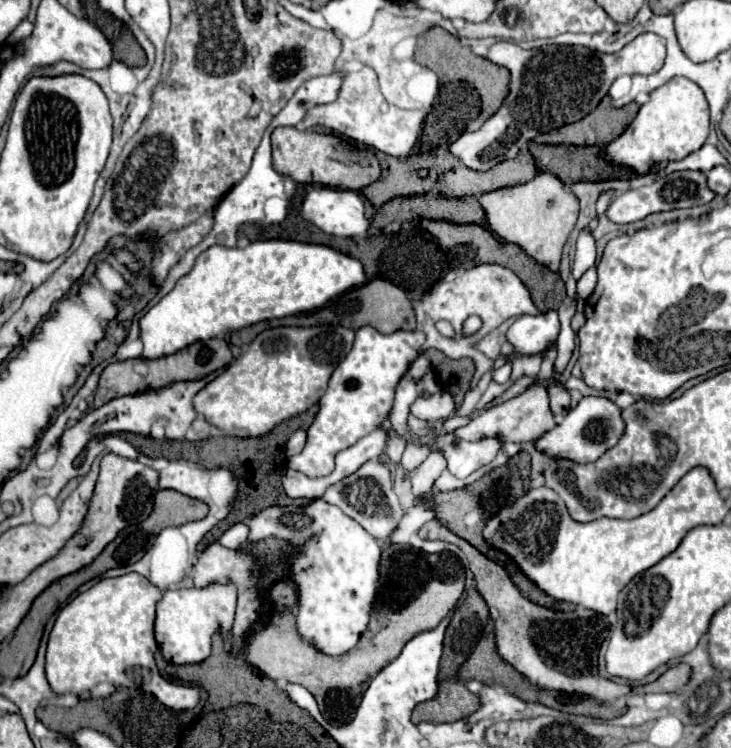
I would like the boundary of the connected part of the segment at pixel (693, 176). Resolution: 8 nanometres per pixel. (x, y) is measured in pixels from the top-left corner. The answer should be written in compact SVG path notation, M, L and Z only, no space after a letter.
M676 171L676 173L670 173L666 177L656 179L650 185L644 185L644 187L620 193L612 201L612 205L608 207L606 215L614 223L634 223L634 221L644 219L650 213L682 209L682 207L696 207L696 205L710 203L712 199L714 199L714 193L708 189L706 173L702 173L702 171Z

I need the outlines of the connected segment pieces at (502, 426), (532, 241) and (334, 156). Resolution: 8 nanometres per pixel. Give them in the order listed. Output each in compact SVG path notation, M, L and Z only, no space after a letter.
M542 385L530 387L526 393L508 399L506 403L500 403L496 407L490 407L482 413L478 413L468 425L458 429L458 441L478 441L484 437L502 437L504 441L514 441L514 443L526 443L526 441L536 441L542 433L554 427L554 415L548 405L548 393Z
M538 173L524 185L482 193L478 201L486 211L489 228L494 234L507 243L520 245L530 257L546 265L550 271L558 271L564 243L578 219L578 201L554 173Z
M278 127L272 133L272 159L274 169L290 175L296 183L318 183L338 189L360 191L380 177L380 163L370 149L358 149L338 135L316 131L300 131L296 127Z

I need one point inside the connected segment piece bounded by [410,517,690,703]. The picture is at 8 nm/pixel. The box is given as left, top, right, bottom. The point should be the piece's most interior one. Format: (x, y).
(554, 650)

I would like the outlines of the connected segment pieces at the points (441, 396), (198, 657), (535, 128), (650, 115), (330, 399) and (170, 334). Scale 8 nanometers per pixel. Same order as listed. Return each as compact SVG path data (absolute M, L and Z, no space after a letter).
M438 391L428 397L420 395L410 407L410 413L424 421L440 421L440 419L446 419L448 415L452 415L454 411L456 411L456 405L448 391Z
M210 585L206 589L178 589L178 591L166 591L162 601L156 605L156 641L162 649L162 655L168 663L176 665L188 665L188 663L200 663L210 655L212 647L212 635L222 633L228 635L232 629L232 615L237 605L237 590L234 585Z
M642 33L616 53L600 53L578 45L546 45L540 49L522 49L516 43L500 41L486 55L492 63L510 69L510 93L502 107L476 133L460 135L450 151L464 165L488 171L494 165L516 157L522 143L540 133L548 133L568 123L576 123L596 109L608 93L612 81L620 75L652 75L662 69L666 49L664 41L654 33Z
M674 77L650 93L650 99L640 107L628 129L604 147L604 155L612 163L632 167L636 173L648 173L654 163L680 161L698 151L708 137L708 101L704 91L686 77Z
M360 327L356 341L346 359L334 369L330 385L320 399L320 411L308 429L308 441L300 455L288 459L288 467L308 477L324 477L334 471L334 455L354 445L364 435L380 427L390 413L394 389L410 363L418 357L424 343L422 331L396 331L390 335L378 333L374 327Z
M284 239L252 241L244 249L214 245L206 249L196 259L192 271L184 275L176 283L176 287L140 319L140 339L144 343L142 357L158 359L162 355L172 355L194 341L218 337L220 333L226 333L230 329L242 329L264 319L280 319L318 309L332 297L362 283L364 283L362 263L354 257L338 253L328 245Z

